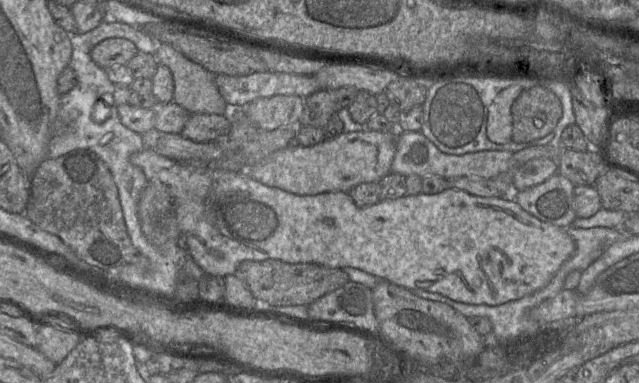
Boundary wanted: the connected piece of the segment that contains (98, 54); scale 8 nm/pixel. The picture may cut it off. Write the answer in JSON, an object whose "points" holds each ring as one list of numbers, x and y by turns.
{"points":[[108,38,98,43,91,51,93,61,107,69,126,65,136,54,136,45,125,38]]}

